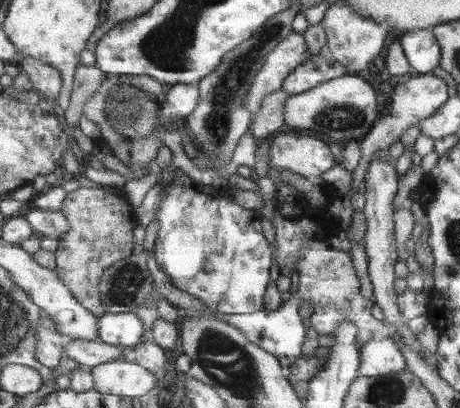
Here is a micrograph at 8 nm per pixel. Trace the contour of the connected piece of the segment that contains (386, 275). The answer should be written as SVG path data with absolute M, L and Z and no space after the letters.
M374 155L369 163L368 173L366 173L364 188L362 189L366 197L366 204L363 211L368 222L368 231L365 238L367 241L366 254L368 255L368 275L374 287L375 304L382 310L384 321L398 328L402 334L405 344L412 346L419 351L420 343L415 332L411 330L408 320L400 312L398 304L399 295L396 294L395 281L396 273L394 267L400 260L398 253L398 242L395 232L395 207L394 202L399 192L399 174L394 169L393 163L384 161L382 157Z

